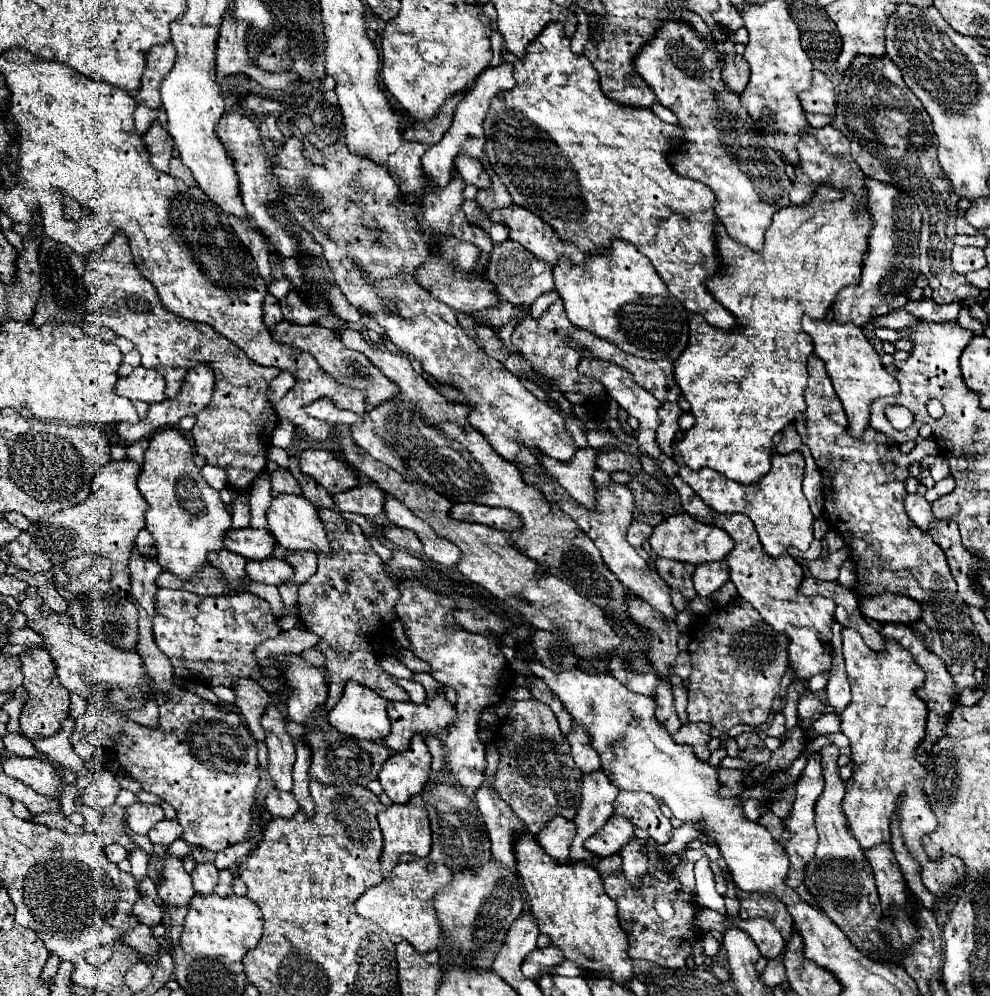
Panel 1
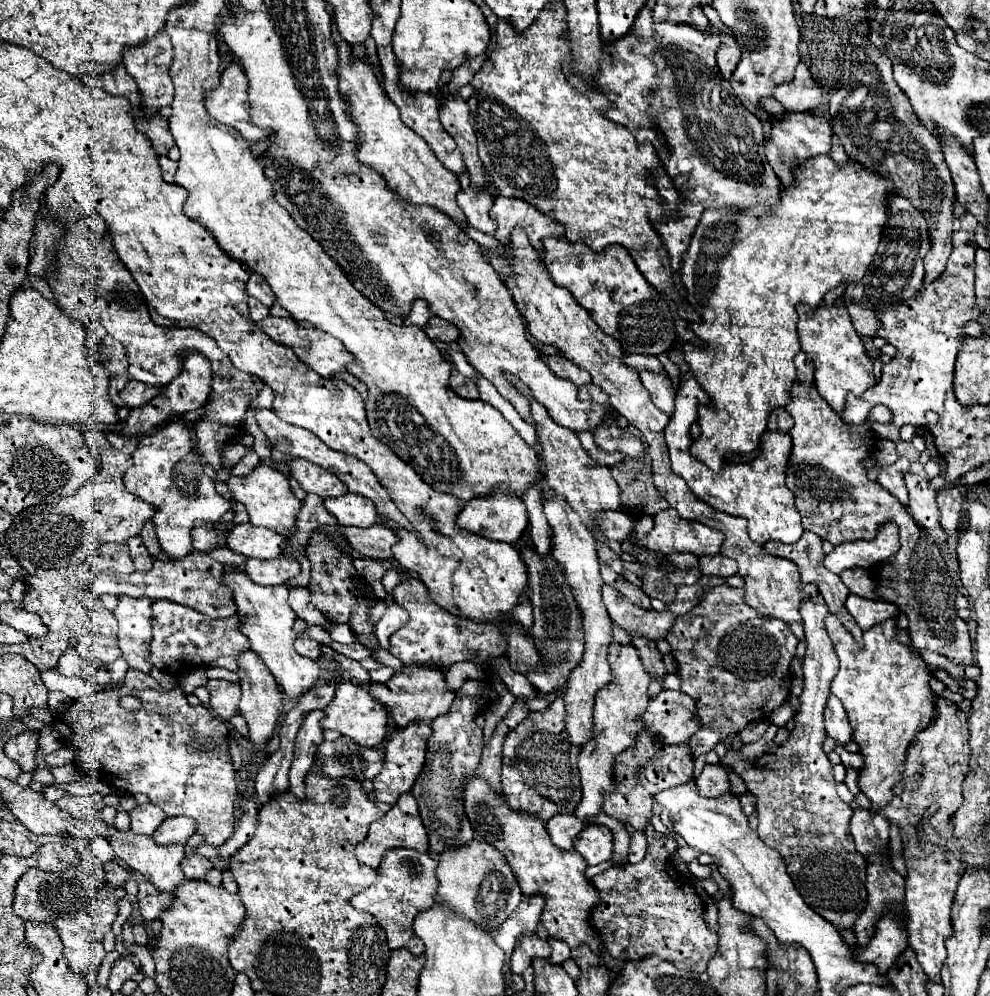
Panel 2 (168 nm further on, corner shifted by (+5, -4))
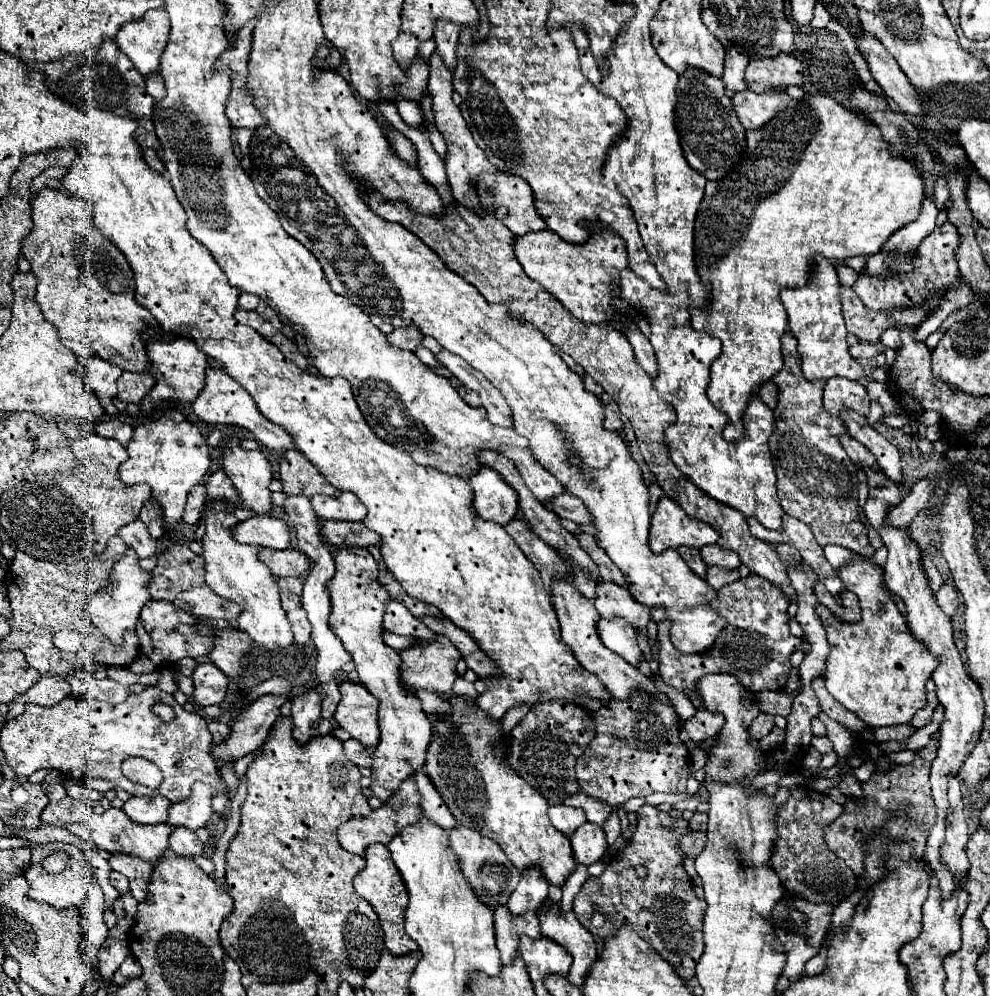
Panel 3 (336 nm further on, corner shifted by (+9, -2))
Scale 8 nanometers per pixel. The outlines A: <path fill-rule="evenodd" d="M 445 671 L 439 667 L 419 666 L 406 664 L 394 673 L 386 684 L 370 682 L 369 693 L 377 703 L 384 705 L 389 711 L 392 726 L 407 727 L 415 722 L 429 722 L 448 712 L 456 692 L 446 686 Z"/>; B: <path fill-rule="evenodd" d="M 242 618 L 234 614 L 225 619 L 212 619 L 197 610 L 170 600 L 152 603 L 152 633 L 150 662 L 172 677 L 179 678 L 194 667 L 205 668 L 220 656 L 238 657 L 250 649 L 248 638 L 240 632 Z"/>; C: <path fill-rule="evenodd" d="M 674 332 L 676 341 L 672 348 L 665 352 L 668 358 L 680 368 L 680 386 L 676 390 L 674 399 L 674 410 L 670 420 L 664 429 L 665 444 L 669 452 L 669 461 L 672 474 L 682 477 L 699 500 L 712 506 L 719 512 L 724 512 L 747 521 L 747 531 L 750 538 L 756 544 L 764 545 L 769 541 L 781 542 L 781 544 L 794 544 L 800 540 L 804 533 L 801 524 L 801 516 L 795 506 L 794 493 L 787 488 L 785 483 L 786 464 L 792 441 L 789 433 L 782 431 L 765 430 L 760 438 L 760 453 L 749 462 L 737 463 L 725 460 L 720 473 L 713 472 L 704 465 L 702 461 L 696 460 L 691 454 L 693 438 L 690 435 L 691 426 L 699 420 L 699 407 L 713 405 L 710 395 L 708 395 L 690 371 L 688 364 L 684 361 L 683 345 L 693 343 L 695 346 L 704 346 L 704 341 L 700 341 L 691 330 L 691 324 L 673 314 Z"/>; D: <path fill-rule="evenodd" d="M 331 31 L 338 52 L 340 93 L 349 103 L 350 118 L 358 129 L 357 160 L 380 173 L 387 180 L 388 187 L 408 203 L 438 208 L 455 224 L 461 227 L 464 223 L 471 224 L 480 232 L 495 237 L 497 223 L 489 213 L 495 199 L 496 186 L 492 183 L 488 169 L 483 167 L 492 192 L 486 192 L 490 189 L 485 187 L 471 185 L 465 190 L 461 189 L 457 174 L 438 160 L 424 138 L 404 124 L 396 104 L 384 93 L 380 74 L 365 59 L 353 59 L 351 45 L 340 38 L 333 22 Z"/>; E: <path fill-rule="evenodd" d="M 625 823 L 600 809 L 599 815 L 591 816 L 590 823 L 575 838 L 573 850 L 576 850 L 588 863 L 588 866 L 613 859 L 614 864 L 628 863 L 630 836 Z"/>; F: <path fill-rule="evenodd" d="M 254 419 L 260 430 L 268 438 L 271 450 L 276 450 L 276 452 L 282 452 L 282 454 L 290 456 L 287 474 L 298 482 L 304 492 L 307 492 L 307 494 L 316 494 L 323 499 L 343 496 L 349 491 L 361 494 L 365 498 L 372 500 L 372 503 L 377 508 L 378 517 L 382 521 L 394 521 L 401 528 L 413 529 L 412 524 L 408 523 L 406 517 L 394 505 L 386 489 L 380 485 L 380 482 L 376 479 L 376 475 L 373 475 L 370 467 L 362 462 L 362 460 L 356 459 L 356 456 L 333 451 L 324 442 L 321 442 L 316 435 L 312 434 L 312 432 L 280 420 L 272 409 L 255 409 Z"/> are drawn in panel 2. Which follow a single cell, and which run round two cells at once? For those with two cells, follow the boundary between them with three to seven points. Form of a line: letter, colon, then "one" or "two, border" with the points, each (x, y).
A: one
B: one
C: one
D: two, border (460, 188), (455, 193), (455, 199), (467, 222)
E: two, border (590, 822), (603, 825), (611, 833), (613, 858)
F: two, border (290, 460), (295, 457), (304, 457), (325, 467), (349, 490)

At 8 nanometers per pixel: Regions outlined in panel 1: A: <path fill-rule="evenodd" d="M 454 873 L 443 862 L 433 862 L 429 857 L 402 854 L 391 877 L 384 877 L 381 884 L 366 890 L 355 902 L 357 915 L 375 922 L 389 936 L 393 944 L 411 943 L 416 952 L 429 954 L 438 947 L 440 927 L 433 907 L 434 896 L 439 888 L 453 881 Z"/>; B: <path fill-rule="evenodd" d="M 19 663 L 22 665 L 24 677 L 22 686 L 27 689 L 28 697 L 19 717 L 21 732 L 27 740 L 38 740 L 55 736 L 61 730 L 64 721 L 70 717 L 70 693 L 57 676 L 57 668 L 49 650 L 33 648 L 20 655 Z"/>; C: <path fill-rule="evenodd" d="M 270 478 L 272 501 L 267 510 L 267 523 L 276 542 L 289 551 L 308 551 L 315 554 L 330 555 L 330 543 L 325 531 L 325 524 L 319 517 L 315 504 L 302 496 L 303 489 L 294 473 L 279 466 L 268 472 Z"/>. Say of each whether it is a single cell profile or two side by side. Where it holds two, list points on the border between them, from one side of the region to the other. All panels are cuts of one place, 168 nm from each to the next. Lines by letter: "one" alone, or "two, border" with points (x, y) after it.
A: one
B: one
C: two, border (301, 496), (284, 494), (272, 498)

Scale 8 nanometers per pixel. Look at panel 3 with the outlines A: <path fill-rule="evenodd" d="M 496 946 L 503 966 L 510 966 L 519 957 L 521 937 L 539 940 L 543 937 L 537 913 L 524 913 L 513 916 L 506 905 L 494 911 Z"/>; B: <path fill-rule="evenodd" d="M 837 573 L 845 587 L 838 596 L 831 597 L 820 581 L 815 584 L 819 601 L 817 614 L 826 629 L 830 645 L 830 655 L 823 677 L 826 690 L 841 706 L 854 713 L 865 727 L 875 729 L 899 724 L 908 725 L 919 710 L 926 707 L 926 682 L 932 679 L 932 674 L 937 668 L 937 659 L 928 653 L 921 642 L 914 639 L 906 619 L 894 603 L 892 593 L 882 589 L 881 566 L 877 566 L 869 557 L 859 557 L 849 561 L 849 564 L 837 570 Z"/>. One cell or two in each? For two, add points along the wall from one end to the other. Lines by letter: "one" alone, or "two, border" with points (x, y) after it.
A: one
B: two, border (845, 589), (857, 597), (860, 608), (857, 621), (843, 620), (819, 603)

